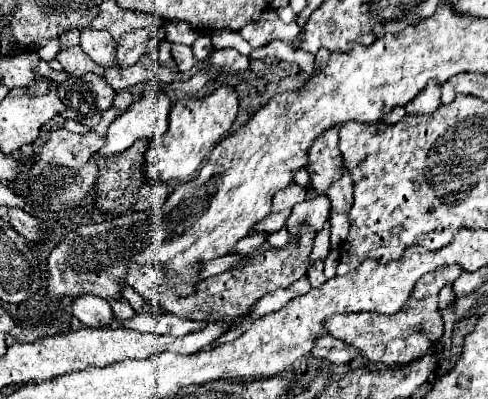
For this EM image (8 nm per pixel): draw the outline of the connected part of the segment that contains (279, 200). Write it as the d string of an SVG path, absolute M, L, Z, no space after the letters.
M291 184L291 186L277 192L273 197L271 216L265 218L261 222L261 226L257 226L257 230L253 230L253 232L269 232L269 234L279 232L285 226L285 222L287 222L287 218L291 214L291 208L295 204L303 202L305 194L307 194L307 190L303 186L299 186L299 184Z

